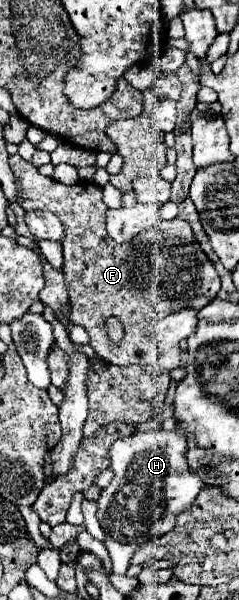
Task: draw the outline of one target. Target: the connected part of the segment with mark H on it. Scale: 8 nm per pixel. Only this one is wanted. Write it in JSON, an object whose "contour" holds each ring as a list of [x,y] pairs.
{"contour":[[[161,428],[119,438],[111,448],[111,470],[115,478],[97,500],[97,520],[107,536],[105,548],[113,560],[113,572],[125,574],[139,546],[175,528],[177,518],[191,508],[203,488],[203,480],[191,474],[185,436],[177,430],[165,432]]]}

